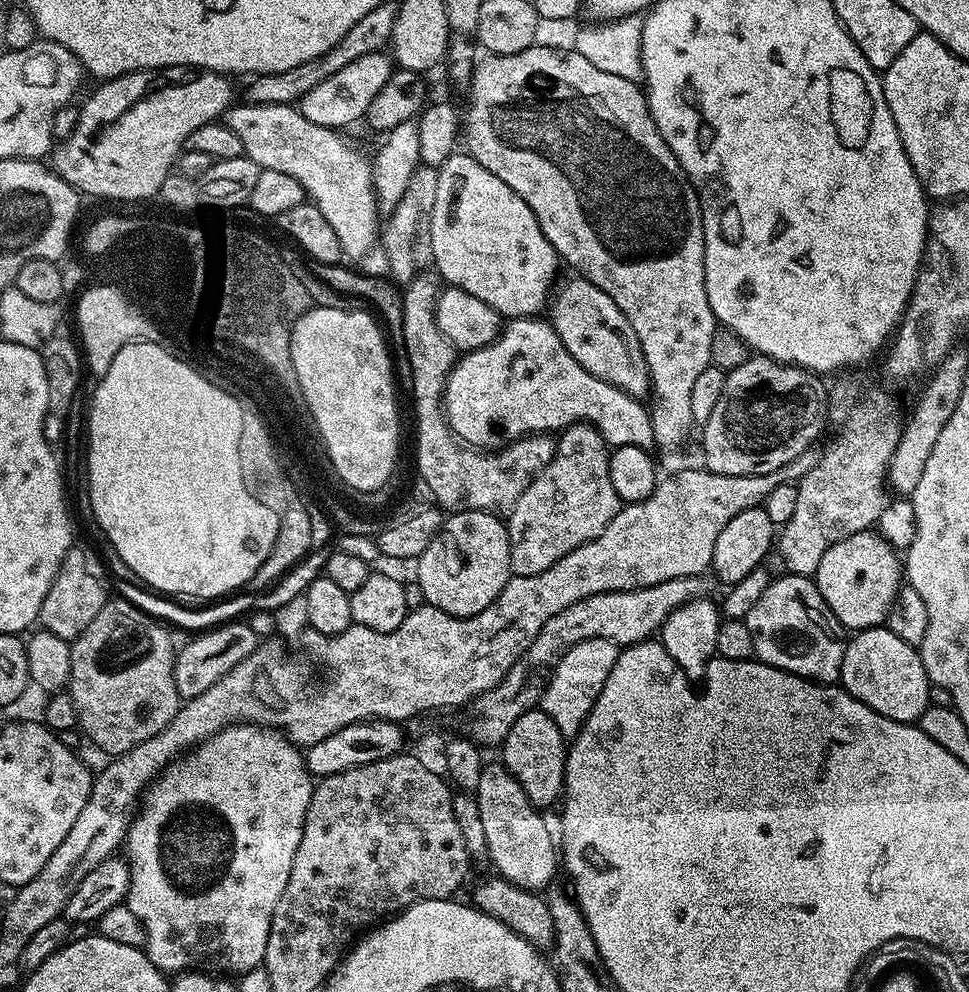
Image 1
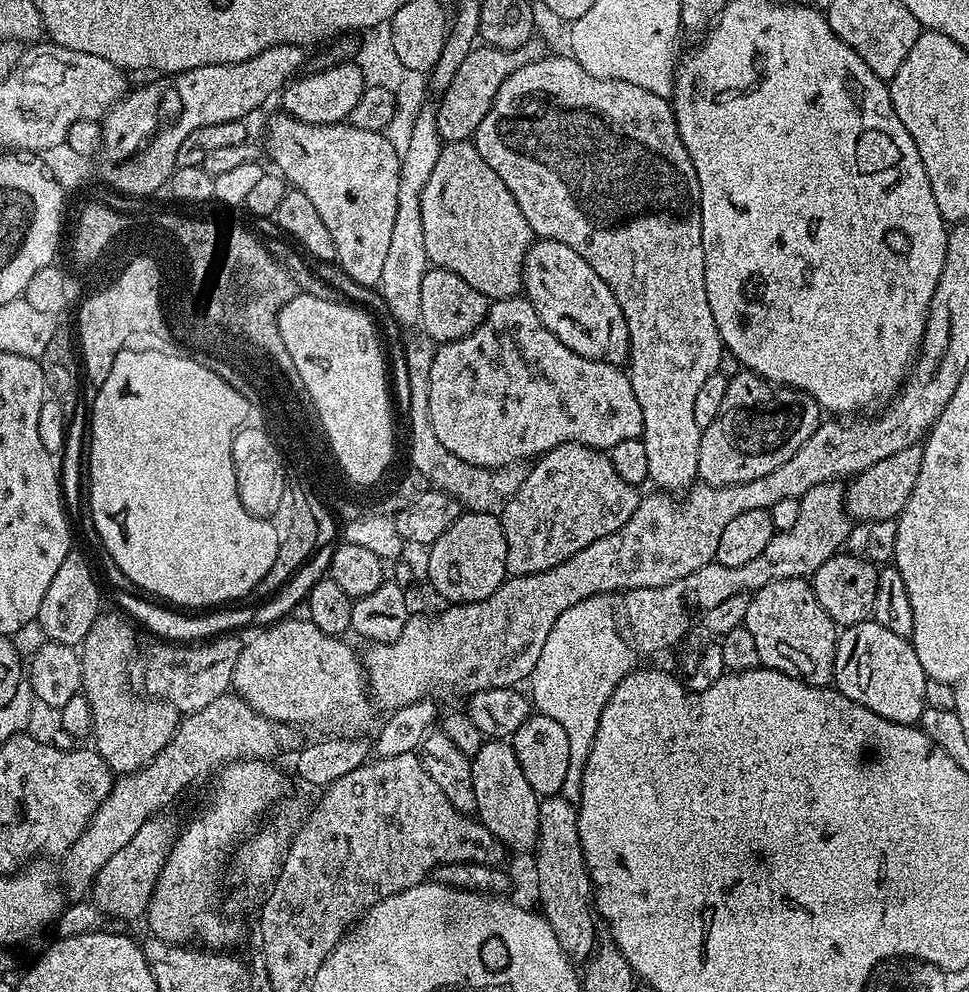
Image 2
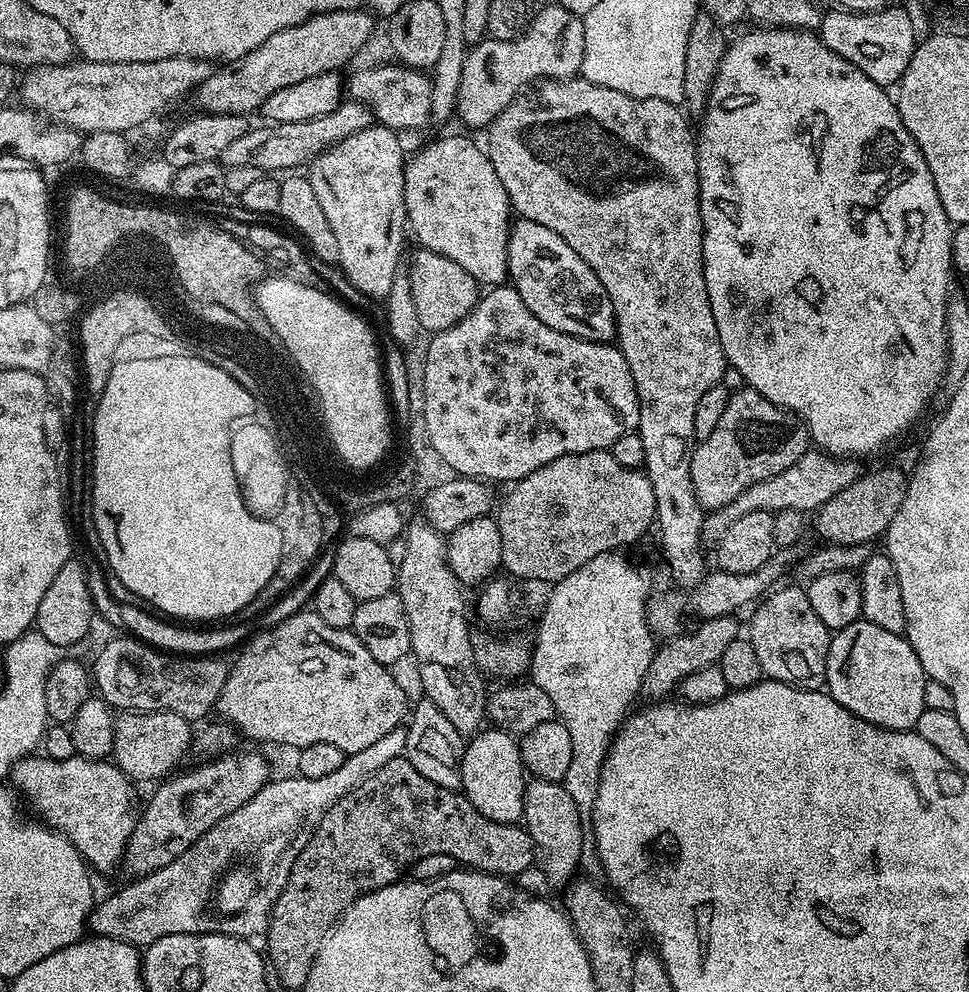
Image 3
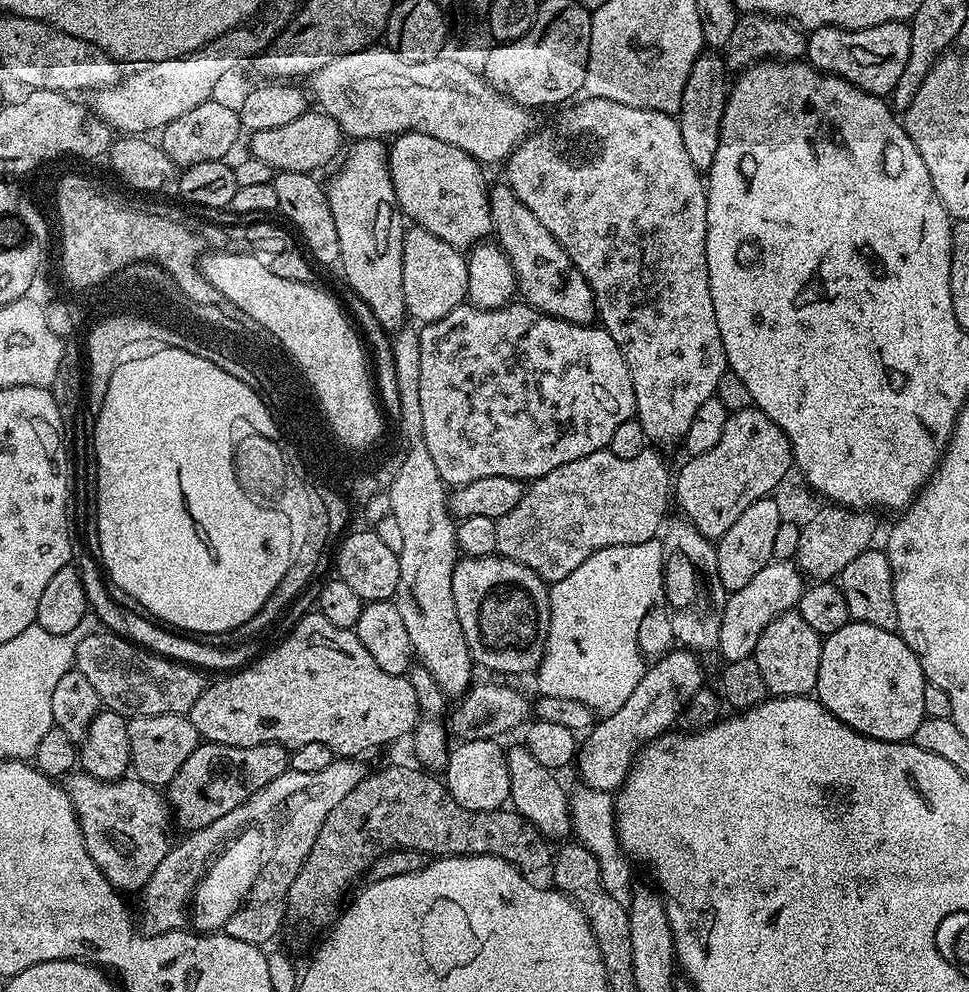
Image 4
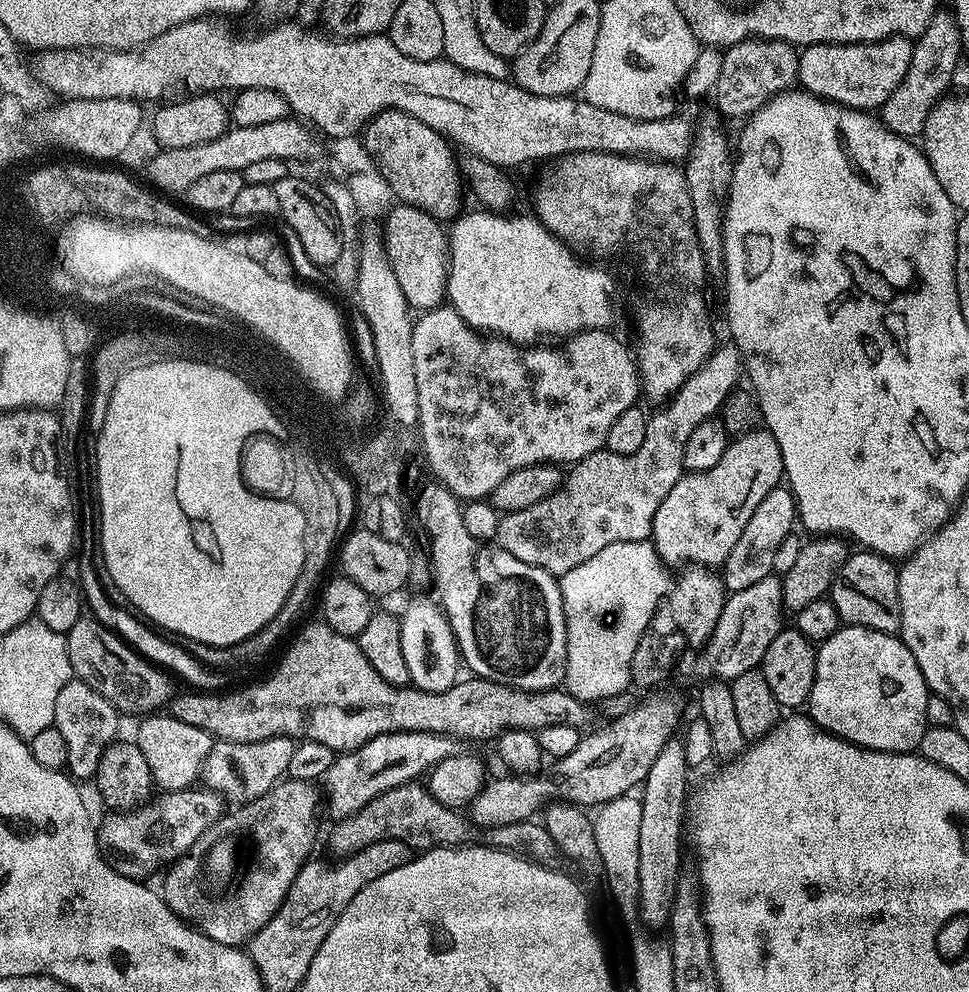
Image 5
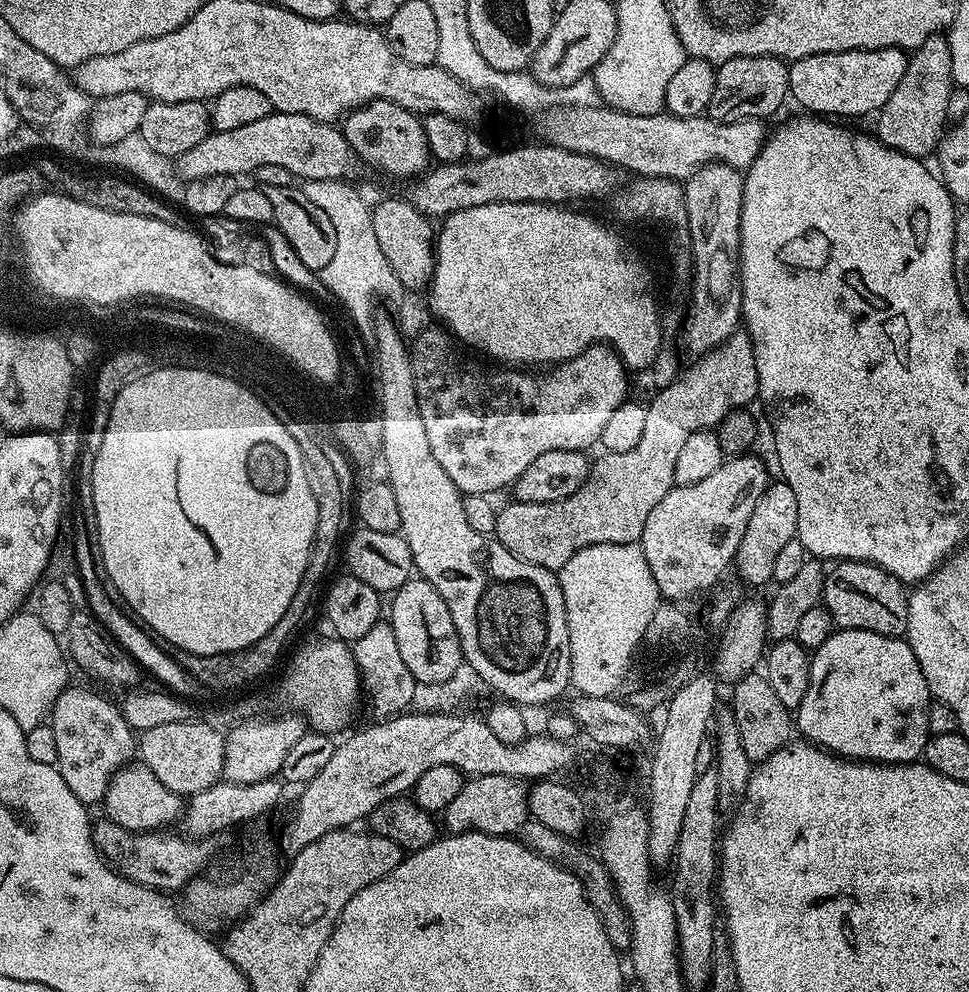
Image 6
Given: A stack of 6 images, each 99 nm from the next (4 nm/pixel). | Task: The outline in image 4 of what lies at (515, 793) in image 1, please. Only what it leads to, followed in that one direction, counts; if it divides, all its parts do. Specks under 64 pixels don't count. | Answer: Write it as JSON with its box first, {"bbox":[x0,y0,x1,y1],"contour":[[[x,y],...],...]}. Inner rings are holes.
{"bbox":[442,740,510,812],"contour":[[[462,740],[449,751],[442,779],[458,806],[475,812],[495,812],[509,803],[510,770],[506,770],[505,749],[498,745],[496,740]]]}

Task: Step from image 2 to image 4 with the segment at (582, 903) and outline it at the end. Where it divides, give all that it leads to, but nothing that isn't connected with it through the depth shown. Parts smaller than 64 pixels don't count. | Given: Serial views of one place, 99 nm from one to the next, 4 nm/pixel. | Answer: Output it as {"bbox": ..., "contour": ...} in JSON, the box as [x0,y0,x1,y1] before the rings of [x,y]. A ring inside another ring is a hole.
{"bbox":[506,742,572,841],"contour":[[[516,742],[512,749],[507,749],[506,770],[510,770],[511,807],[525,820],[529,820],[549,841],[563,841],[567,837],[564,835],[572,832],[572,809],[569,793],[564,793],[564,788],[556,777],[559,775],[553,769],[540,765],[534,754],[530,754],[530,750],[520,742]]]}

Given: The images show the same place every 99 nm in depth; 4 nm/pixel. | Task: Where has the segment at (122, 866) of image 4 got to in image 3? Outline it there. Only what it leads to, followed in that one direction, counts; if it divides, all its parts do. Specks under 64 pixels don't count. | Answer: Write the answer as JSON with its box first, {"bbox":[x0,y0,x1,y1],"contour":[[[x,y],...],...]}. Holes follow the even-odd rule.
{"bbox":[10,754,138,873],"contour":[[[33,754],[23,756],[12,765],[10,784],[27,803],[28,800],[32,803],[31,811],[49,828],[63,834],[97,873],[112,872],[119,864],[121,867],[125,863],[130,836],[138,819],[138,804],[136,808],[136,800],[132,797],[133,781],[115,763],[77,755],[66,758],[65,761],[56,761],[45,754]]]}

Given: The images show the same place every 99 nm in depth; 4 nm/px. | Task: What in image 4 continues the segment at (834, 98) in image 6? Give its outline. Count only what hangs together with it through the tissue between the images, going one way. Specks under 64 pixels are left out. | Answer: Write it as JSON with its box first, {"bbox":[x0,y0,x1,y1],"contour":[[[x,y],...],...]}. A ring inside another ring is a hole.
{"bbox":[807,21,911,97],"contour":[[[905,21],[882,22],[882,26],[870,26],[862,30],[853,28],[813,28],[807,33],[807,63],[829,76],[840,76],[858,86],[871,96],[887,97],[898,86],[902,70],[906,70],[906,58],[910,58],[911,27]]]}

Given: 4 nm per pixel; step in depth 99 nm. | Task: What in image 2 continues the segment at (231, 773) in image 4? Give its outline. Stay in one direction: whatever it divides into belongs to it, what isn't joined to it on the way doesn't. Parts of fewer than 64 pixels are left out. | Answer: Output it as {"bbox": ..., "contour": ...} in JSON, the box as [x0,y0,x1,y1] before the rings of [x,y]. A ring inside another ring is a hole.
{"bbox":[90,814,182,920],"contour":[[[157,814],[142,822],[138,834],[134,834],[134,838],[130,838],[130,842],[126,842],[126,846],[122,846],[122,850],[111,856],[102,870],[98,870],[96,881],[90,889],[90,900],[105,915],[132,920],[147,913],[152,892],[162,874],[162,866],[166,866],[166,858],[182,831],[182,824],[174,817],[164,815],[168,814]]]}

